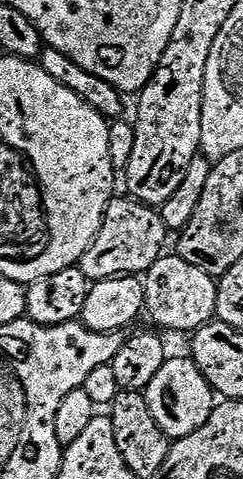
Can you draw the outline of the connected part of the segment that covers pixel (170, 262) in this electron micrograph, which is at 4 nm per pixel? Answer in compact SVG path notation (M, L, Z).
M164 254L159 261L145 274L145 305L146 315L152 316L157 323L173 332L194 333L196 328L204 328L216 319L215 307L218 302L219 286L216 277L205 274L205 270L197 270L197 266L189 266L178 254Z

